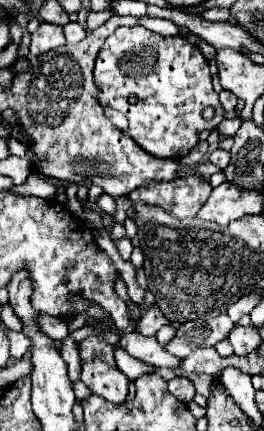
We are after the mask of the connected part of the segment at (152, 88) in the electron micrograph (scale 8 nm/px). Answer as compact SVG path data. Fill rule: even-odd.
M142 25L134 27L118 27L102 45L96 67L94 67L94 83L98 87L98 103L102 107L112 107L122 111L130 121L130 137L152 157L158 159L178 159L192 151L192 147L198 143L198 133L208 129L216 129L218 123L224 119L224 109L218 101L218 95L212 89L212 77L208 69L208 61L200 53L196 45L192 45L186 37L164 37L158 35ZM130 97L138 97L136 103L130 103ZM206 107L214 107L216 115L212 121L206 121L202 117L202 111Z

